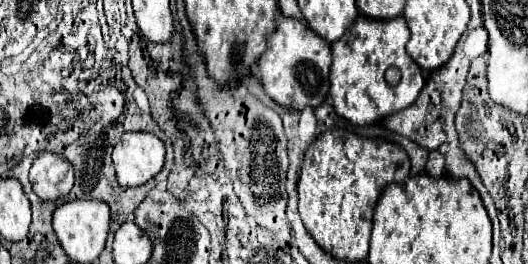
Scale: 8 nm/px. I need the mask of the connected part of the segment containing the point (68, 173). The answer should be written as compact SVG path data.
M45 153L35 157L29 179L43 201L57 201L73 189L73 167L61 155Z

